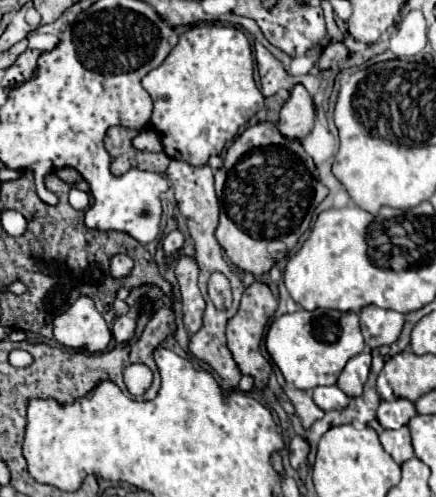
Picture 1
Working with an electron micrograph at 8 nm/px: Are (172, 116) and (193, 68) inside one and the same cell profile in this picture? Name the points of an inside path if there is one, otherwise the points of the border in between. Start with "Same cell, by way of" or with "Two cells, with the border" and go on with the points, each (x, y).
Same cell, by way of (194, 94)

